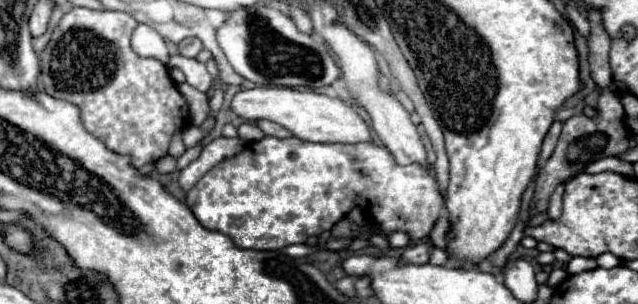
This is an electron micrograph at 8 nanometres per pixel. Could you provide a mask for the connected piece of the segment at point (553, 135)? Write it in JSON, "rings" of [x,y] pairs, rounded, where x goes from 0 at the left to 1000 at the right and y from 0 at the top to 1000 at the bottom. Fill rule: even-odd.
{"rings":[[[871,391],[871,398],[865,405],[865,418],[862,418],[862,431],[859,431],[856,457],[853,457],[853,470],[850,470],[850,503],[846,503],[846,530],[850,530],[850,536],[865,510],[865,497],[868,497],[868,484],[871,484],[871,470],[875,470],[878,431],[881,431],[881,398],[875,398],[875,391]]]}

